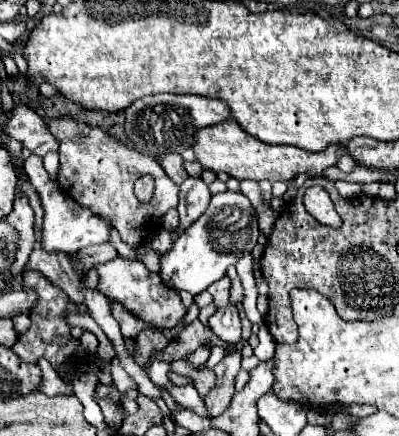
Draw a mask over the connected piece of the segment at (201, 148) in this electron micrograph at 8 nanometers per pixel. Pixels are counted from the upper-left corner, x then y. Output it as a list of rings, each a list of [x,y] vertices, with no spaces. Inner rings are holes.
[[[230,118],[226,122],[220,122],[216,126],[200,128],[194,134],[192,150],[196,154],[196,162],[200,162],[202,168],[212,172],[226,172],[228,176],[236,180],[270,180],[270,182],[286,182],[298,174],[308,174],[310,178],[320,176],[326,168],[330,168],[336,162],[336,150],[340,146],[328,146],[324,152],[306,152],[296,146],[272,146],[264,144],[258,138],[250,136],[242,130],[242,126]]]

